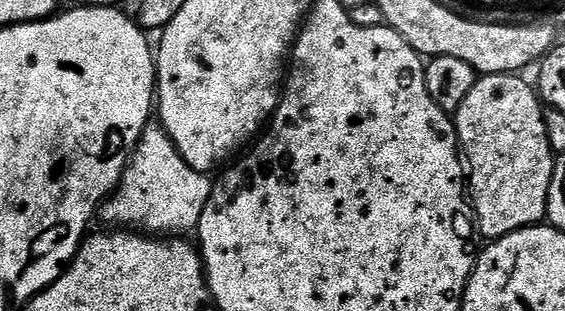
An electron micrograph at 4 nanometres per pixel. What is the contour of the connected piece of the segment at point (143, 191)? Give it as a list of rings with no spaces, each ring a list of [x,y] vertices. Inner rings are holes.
[[[150,126],[145,129],[133,157],[129,159],[129,165],[121,179],[121,185],[117,191],[101,205],[99,212],[105,216],[122,216],[125,220],[173,220],[174,233],[185,234],[185,231],[196,229],[199,218],[203,214],[203,206],[207,206],[210,194],[213,193],[214,181],[204,172],[196,172],[187,166],[185,159],[181,157],[171,138],[160,126]]]

